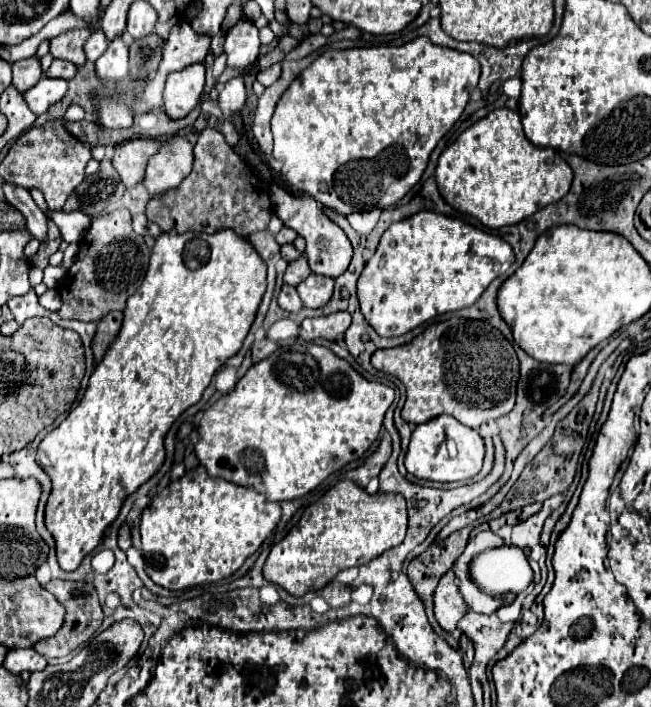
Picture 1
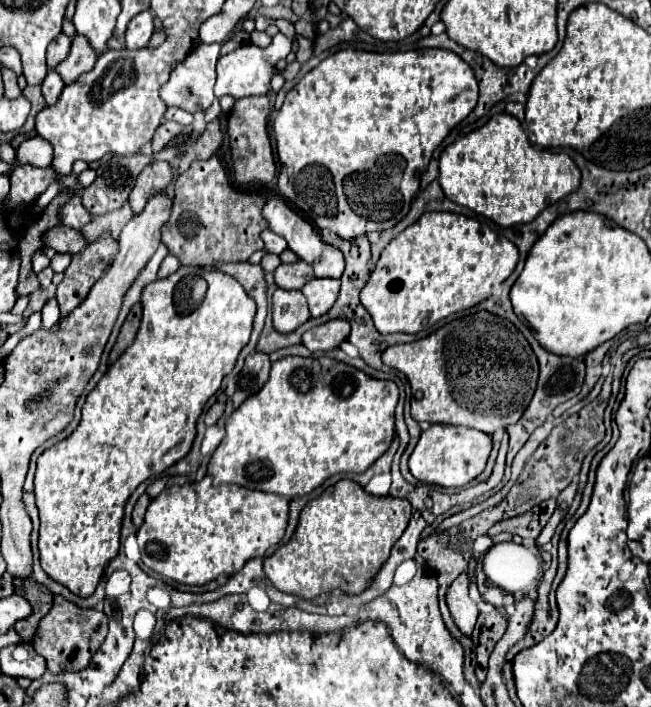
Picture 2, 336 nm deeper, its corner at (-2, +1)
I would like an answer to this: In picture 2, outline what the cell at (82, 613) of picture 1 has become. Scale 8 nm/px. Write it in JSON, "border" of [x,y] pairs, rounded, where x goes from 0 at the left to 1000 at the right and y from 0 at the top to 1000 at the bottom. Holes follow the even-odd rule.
{"border":[[[83,843],[80,863],[65,874],[58,894],[49,905],[49,914],[61,928],[71,931],[77,953],[123,950],[138,939],[138,931],[157,914],[163,897],[166,897],[166,874],[160,866],[123,863],[111,851],[104,851],[92,843]]]}

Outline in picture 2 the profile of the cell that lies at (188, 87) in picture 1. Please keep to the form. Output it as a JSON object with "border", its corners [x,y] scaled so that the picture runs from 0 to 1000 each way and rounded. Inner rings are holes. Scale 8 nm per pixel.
{"border":[[[310,62],[289,82],[283,82],[261,105],[261,113],[246,127],[246,139],[255,144],[255,150],[280,153],[295,161],[323,153],[323,147],[329,144],[326,124],[329,124],[329,113],[332,113],[329,93],[332,93],[335,79],[338,79],[338,62]]]}

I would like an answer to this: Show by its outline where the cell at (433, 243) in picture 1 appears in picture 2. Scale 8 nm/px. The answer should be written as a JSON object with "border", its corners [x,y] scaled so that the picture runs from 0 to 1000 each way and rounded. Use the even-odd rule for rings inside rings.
{"border":[[[651,300],[642,314],[627,320],[590,351],[578,382],[568,388],[562,405],[553,413],[553,424],[568,441],[584,472],[639,472],[648,464],[661,464],[673,453],[697,441],[725,436],[756,419],[756,413],[790,385],[793,373],[796,351],[780,337],[759,328],[753,320],[694,300]]]}

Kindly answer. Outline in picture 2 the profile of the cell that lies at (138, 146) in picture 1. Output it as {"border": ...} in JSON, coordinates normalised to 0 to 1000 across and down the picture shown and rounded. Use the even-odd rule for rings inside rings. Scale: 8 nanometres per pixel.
{"border":[[[237,229],[237,232],[224,235],[215,243],[209,263],[200,274],[200,291],[203,291],[206,303],[215,303],[221,297],[224,286],[230,283],[230,277],[252,272],[261,257],[264,257],[264,240],[261,240],[258,229]]]}

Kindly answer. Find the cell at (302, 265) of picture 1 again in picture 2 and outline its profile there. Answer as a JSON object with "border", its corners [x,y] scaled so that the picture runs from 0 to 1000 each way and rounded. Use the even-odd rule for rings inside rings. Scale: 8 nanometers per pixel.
{"border":[[[458,368],[452,373],[430,373],[421,385],[421,393],[427,407],[461,410],[470,399],[482,393],[482,385],[479,385],[479,376],[473,376],[473,371]]]}

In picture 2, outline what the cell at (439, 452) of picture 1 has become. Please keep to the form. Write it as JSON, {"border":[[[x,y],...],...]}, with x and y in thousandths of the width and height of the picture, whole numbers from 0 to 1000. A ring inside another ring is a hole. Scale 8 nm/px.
{"border":[[[661,600],[648,611],[636,639],[630,642],[630,668],[639,679],[648,679],[654,685],[707,690],[725,682],[743,665],[753,636],[756,636],[756,620],[737,608]]]}

